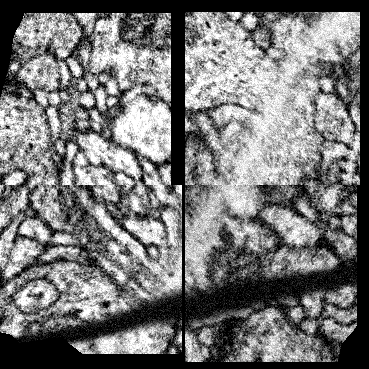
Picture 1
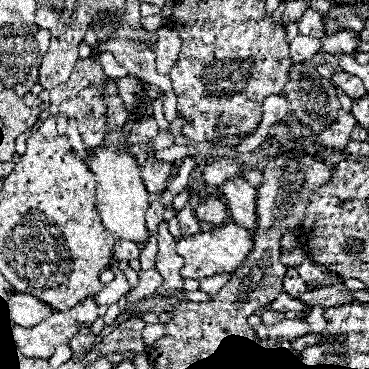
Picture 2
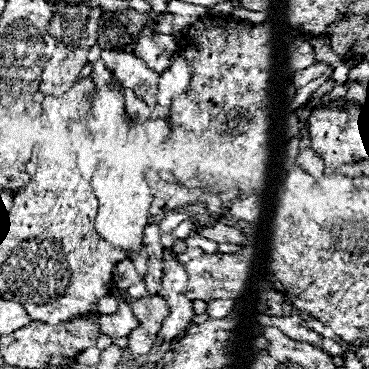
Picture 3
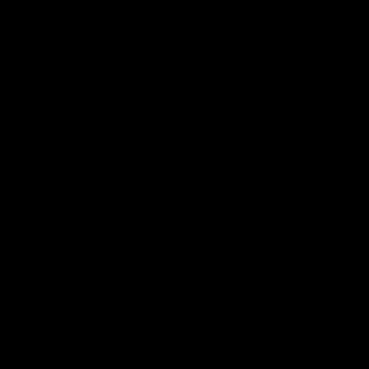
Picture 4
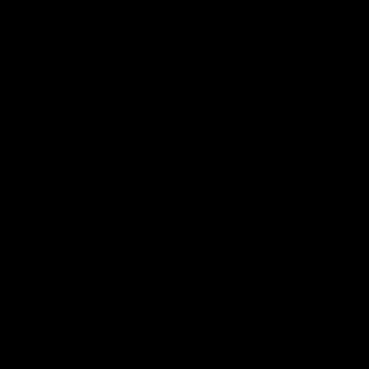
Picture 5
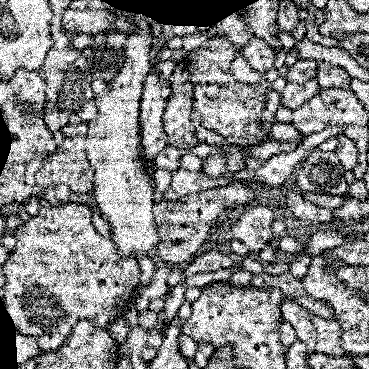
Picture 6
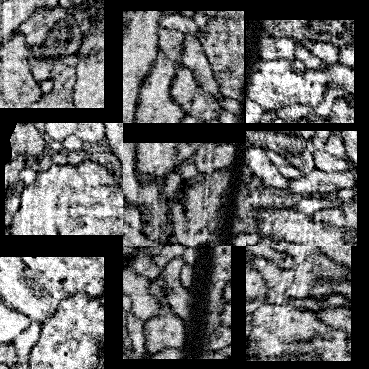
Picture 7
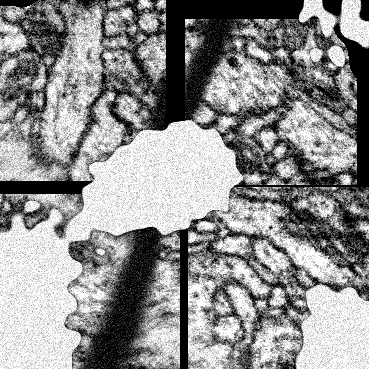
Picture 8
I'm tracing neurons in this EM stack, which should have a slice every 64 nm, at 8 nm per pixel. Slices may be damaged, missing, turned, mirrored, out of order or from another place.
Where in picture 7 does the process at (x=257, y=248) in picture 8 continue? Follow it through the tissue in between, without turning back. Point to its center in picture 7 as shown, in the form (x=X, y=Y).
(x=313, y=266)

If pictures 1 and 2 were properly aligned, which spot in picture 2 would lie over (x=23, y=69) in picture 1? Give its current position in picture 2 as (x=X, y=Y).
(x=136, y=358)

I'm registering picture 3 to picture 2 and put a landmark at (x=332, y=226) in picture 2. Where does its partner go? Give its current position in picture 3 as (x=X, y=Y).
(x=287, y=248)

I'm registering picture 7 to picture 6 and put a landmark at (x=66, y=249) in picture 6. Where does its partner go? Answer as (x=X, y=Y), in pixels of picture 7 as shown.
(x=79, y=202)

